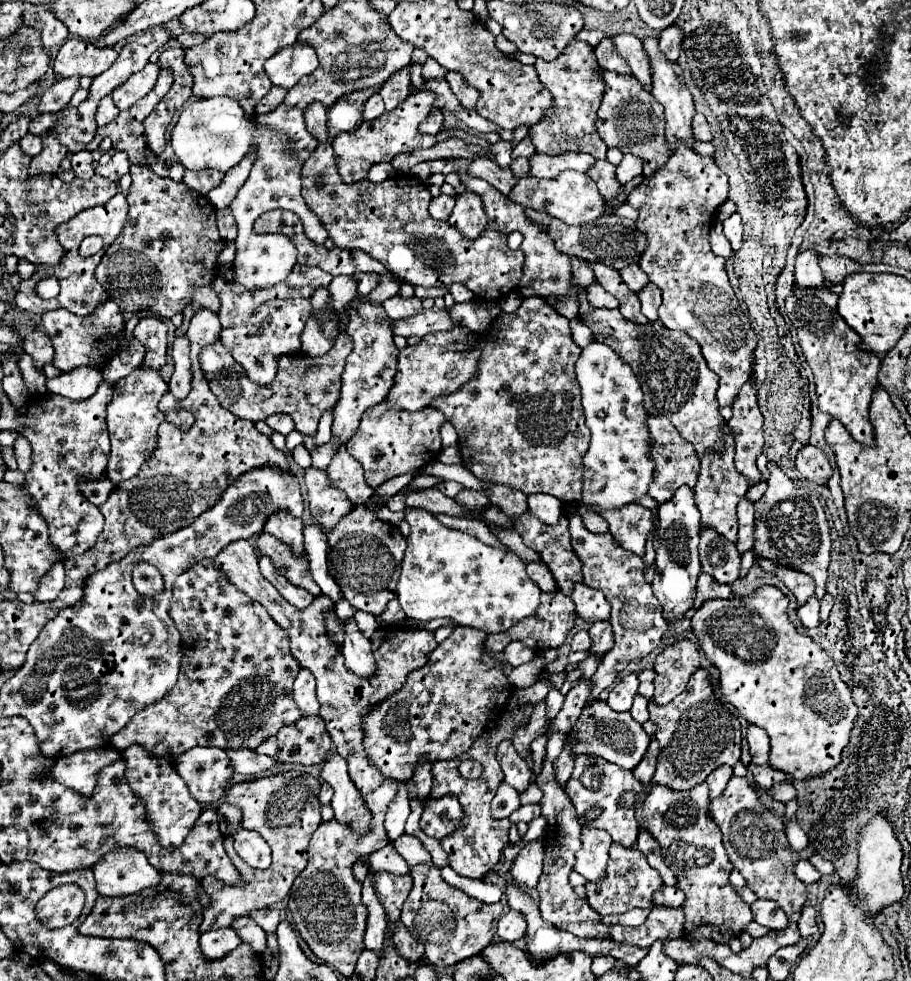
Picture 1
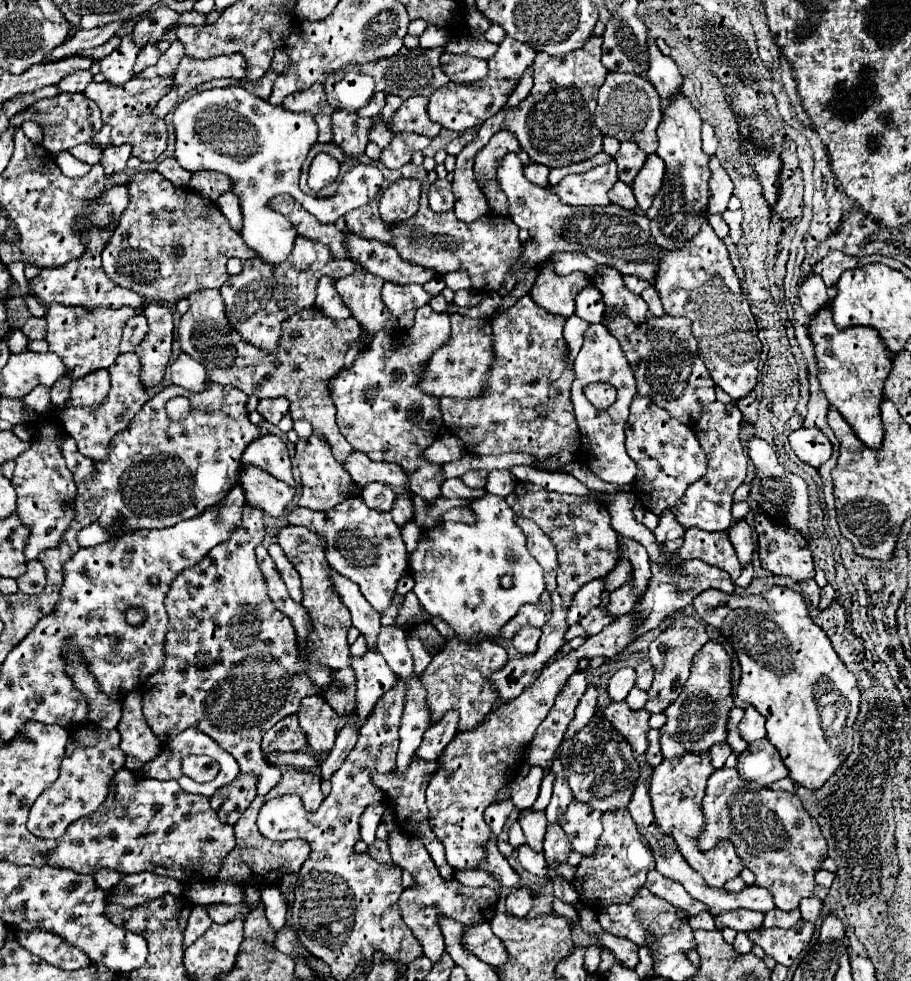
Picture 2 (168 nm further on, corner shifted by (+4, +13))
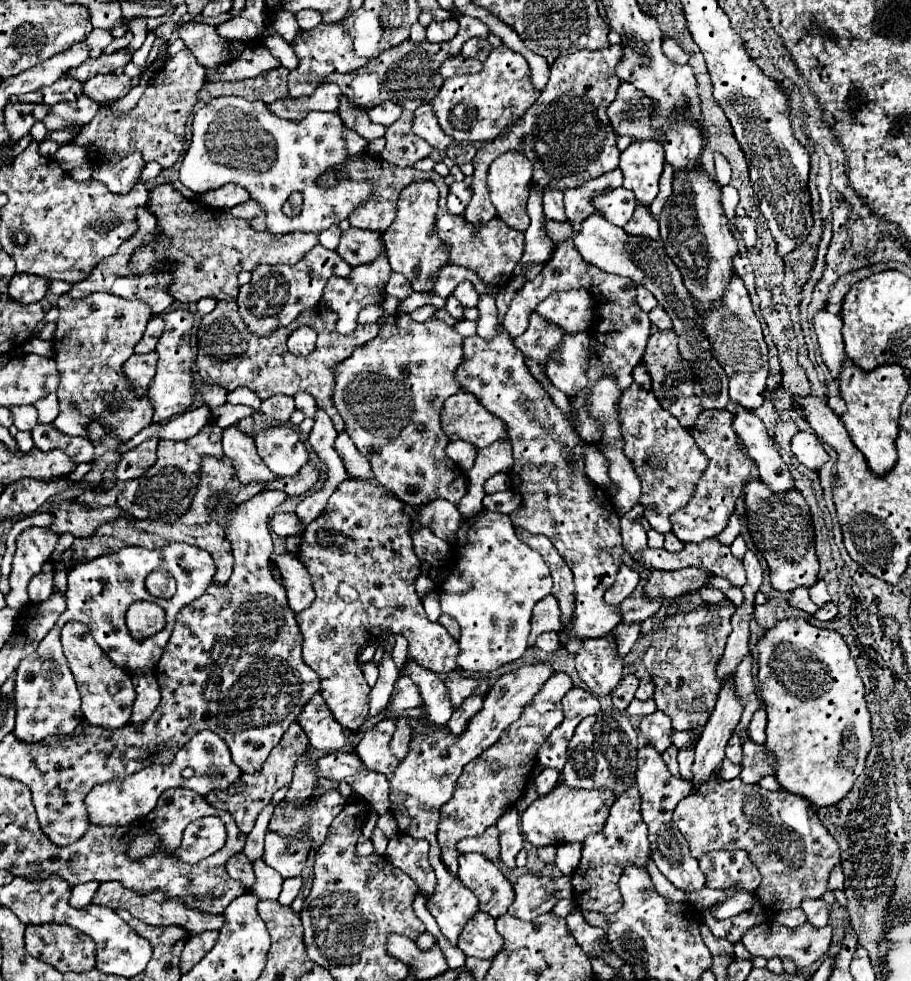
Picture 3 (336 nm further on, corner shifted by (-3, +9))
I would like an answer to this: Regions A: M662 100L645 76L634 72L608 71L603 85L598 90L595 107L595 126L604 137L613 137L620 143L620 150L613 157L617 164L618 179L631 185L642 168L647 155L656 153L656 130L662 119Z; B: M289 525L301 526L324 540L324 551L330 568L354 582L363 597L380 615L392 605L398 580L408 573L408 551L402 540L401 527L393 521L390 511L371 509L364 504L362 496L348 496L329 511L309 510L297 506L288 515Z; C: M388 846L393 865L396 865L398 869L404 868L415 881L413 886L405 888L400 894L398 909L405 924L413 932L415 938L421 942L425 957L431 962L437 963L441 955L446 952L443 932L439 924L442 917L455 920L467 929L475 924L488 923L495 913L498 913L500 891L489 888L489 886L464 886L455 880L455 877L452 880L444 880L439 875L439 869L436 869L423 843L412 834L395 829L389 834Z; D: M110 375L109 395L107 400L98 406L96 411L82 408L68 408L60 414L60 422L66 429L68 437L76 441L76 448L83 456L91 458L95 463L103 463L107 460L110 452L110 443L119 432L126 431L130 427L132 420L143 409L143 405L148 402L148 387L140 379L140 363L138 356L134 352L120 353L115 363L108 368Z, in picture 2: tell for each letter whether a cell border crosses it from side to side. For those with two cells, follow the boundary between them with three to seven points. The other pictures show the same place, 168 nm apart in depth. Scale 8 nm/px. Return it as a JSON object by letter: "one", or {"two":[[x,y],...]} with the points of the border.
{"A":{"two":[[620,143],[631,141],[646,155]]},"B":"one","C":"one","D":"one"}

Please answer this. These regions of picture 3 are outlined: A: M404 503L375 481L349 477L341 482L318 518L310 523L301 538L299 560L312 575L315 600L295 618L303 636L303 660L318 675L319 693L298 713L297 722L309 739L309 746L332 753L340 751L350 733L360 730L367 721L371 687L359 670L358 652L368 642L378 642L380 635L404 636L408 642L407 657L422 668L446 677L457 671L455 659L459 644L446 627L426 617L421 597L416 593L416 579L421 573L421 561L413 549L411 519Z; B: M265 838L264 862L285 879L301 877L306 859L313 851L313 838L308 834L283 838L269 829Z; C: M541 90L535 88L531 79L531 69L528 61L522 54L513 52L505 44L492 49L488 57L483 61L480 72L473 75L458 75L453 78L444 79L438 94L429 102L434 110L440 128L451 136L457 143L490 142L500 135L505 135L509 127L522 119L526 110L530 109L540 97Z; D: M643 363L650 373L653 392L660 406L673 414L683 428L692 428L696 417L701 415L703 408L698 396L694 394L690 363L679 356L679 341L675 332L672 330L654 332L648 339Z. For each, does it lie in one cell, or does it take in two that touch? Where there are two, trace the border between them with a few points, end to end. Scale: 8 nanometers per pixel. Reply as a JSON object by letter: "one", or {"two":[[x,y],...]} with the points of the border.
{"A":{"two":[[319,692],[329,712],[351,732]]},"B":"one","C":"one","D":"one"}

